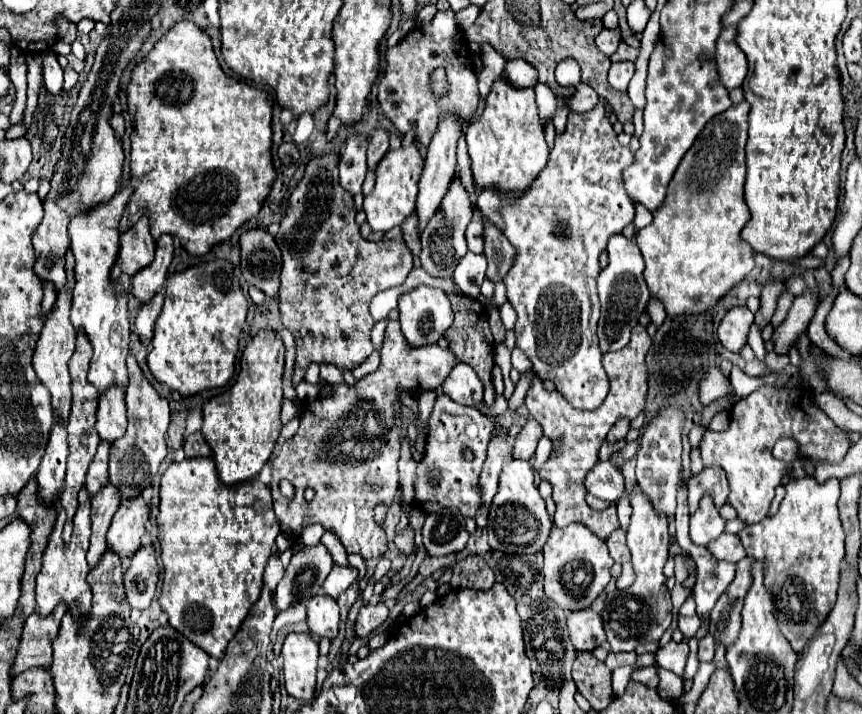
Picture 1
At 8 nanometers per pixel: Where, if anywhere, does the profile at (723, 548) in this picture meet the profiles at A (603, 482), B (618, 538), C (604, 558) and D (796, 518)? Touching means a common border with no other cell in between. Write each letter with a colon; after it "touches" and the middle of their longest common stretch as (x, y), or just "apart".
A: apart
B: apart
C: apart
D: touches (742, 544)

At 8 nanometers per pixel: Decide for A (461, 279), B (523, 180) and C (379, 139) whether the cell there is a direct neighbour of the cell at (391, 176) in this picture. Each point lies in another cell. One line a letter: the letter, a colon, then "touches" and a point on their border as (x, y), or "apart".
A: apart
B: apart
C: touches (380, 160)

